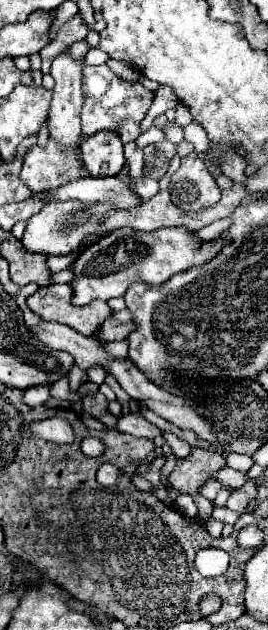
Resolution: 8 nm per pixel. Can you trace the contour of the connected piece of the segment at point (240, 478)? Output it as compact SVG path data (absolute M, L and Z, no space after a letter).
M223 466L221 470L217 470L213 478L219 480L221 484L225 484L225 486L231 486L231 488L241 488L247 482L247 474L237 472L237 470L231 470L227 466Z

